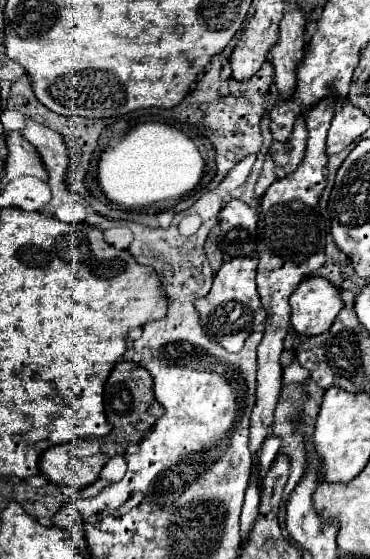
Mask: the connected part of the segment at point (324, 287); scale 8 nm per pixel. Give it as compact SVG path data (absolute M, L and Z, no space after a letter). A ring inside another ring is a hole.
M322 276L306 278L290 296L290 324L298 334L316 336L328 332L338 312L344 308L340 288Z

